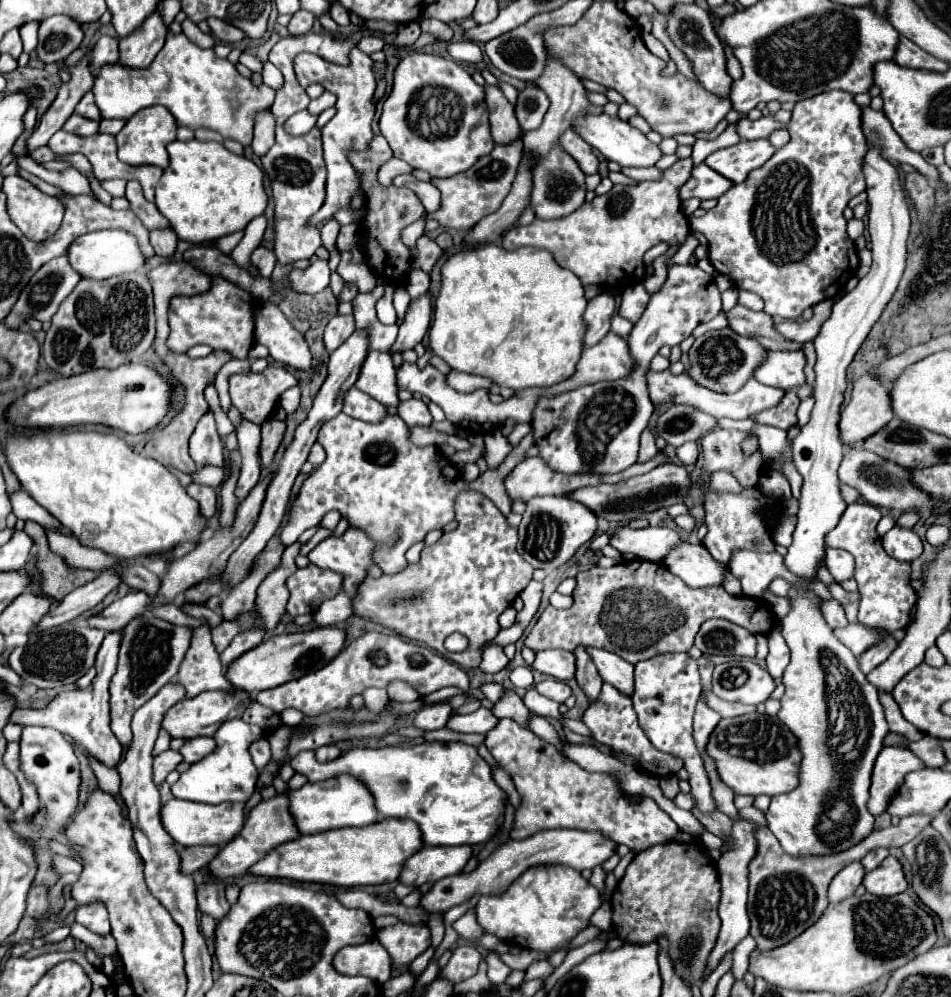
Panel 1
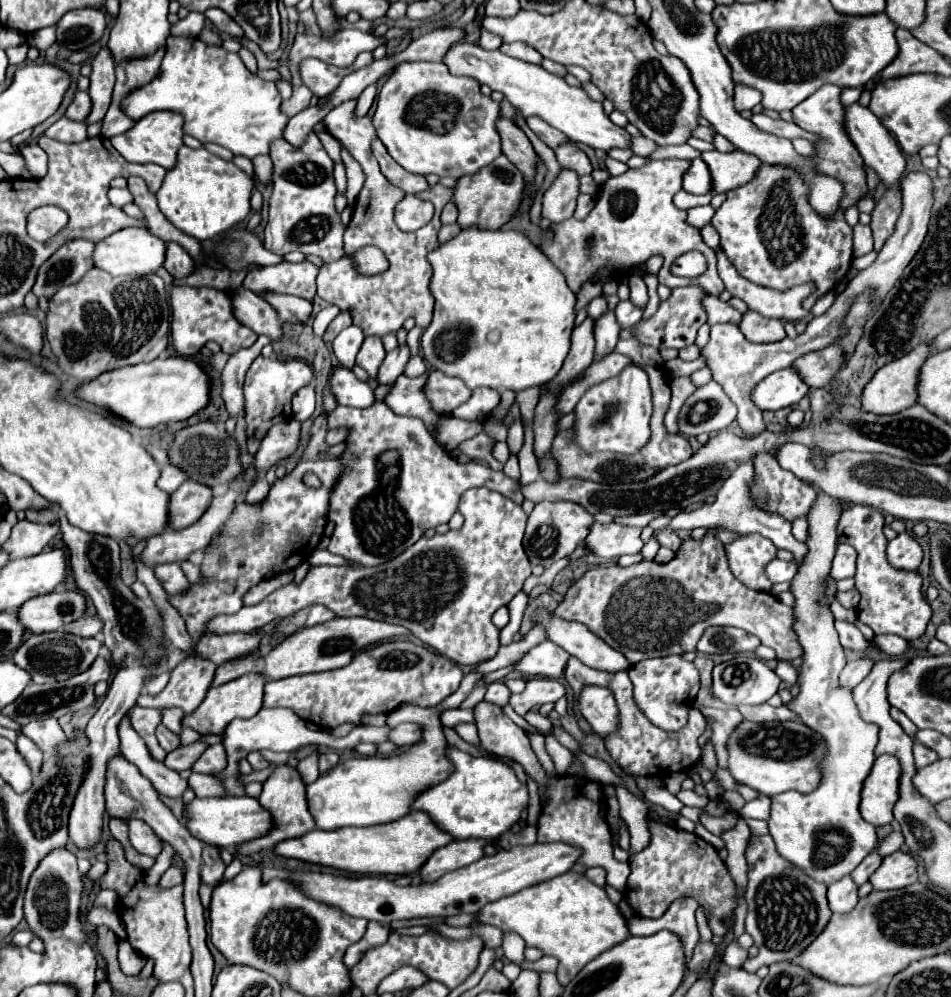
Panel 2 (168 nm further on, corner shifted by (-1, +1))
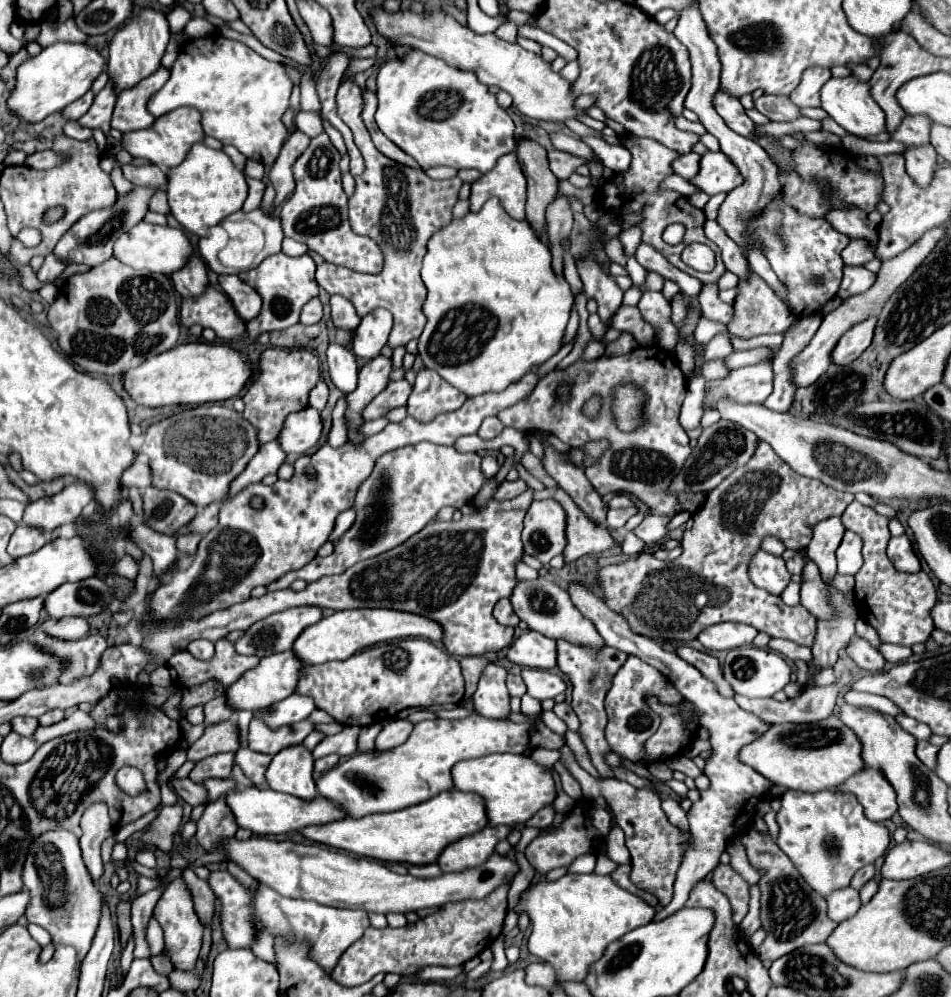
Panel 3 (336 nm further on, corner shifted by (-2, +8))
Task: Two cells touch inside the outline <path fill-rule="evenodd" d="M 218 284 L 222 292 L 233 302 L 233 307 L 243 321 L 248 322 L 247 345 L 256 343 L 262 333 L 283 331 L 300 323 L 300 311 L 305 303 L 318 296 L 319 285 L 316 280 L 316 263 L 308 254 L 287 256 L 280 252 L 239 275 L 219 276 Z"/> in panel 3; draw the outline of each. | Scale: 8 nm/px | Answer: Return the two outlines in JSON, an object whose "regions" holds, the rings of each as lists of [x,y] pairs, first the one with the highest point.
{"regions":[[[[280,252],[266,257],[265,260],[251,269],[239,273],[238,277],[253,287],[263,299],[261,314],[256,320],[248,322],[247,345],[256,343],[262,333],[283,331],[300,323],[300,311],[305,303],[318,296],[319,285],[316,280],[316,263],[308,254],[287,256]]],[[[233,274],[219,276],[218,284],[222,292],[233,302],[236,313],[243,321],[256,320],[260,316],[263,299],[253,287]]]]}

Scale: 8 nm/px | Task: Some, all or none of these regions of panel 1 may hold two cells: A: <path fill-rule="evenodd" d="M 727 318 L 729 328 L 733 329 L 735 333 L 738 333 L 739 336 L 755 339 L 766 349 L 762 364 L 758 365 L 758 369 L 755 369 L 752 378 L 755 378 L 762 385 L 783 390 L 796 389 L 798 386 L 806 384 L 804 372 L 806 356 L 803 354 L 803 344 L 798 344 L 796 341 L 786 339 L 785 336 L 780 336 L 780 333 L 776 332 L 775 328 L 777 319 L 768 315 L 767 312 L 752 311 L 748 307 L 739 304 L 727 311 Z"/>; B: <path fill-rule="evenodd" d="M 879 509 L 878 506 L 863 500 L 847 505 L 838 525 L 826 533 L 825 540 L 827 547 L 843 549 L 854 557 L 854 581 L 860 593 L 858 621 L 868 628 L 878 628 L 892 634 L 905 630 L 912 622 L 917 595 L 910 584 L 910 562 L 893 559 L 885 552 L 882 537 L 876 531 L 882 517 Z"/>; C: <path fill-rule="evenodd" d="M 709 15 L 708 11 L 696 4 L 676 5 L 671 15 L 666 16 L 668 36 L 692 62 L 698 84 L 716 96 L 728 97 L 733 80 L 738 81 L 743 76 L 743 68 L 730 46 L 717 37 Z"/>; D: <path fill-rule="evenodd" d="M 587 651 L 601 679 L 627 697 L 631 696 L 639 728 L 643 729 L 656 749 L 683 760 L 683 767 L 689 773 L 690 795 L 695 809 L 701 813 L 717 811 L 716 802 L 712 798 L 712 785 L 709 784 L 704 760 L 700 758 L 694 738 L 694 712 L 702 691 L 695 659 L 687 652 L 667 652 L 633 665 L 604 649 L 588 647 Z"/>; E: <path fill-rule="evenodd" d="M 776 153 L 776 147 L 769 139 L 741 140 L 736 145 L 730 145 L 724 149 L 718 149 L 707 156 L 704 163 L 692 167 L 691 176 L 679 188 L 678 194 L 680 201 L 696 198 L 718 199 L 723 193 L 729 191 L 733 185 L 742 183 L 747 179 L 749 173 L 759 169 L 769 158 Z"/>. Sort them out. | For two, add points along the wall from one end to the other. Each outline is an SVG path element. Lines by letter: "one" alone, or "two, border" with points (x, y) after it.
A: two, border (766, 350), (789, 349), (802, 351)
B: one
C: two, border (722, 42), (720, 44), (725, 53), (724, 67), (732, 80)
D: two, border (634, 665), (634, 690), (631, 696)
E: two, border (704, 163), (720, 173), (735, 183)

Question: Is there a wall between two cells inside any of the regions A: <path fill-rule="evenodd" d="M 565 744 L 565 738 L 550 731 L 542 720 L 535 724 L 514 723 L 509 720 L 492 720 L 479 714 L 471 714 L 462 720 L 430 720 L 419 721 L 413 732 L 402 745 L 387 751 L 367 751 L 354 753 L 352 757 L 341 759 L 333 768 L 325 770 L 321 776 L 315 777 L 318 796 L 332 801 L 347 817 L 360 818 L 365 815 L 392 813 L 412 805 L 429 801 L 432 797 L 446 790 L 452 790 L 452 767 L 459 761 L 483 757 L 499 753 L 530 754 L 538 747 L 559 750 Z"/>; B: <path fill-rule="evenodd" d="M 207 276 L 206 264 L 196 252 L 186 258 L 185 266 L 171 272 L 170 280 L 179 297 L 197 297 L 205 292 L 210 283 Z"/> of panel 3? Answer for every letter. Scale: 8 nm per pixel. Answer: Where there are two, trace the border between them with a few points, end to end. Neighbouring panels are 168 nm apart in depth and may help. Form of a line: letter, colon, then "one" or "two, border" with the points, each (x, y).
A: one
B: one

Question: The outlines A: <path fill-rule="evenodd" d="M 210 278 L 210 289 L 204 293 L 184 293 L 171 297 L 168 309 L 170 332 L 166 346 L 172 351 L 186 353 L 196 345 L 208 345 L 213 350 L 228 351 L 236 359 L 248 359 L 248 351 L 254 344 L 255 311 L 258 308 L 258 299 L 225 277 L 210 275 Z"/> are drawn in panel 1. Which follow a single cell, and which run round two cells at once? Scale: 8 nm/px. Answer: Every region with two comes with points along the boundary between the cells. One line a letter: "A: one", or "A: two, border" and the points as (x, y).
A: one

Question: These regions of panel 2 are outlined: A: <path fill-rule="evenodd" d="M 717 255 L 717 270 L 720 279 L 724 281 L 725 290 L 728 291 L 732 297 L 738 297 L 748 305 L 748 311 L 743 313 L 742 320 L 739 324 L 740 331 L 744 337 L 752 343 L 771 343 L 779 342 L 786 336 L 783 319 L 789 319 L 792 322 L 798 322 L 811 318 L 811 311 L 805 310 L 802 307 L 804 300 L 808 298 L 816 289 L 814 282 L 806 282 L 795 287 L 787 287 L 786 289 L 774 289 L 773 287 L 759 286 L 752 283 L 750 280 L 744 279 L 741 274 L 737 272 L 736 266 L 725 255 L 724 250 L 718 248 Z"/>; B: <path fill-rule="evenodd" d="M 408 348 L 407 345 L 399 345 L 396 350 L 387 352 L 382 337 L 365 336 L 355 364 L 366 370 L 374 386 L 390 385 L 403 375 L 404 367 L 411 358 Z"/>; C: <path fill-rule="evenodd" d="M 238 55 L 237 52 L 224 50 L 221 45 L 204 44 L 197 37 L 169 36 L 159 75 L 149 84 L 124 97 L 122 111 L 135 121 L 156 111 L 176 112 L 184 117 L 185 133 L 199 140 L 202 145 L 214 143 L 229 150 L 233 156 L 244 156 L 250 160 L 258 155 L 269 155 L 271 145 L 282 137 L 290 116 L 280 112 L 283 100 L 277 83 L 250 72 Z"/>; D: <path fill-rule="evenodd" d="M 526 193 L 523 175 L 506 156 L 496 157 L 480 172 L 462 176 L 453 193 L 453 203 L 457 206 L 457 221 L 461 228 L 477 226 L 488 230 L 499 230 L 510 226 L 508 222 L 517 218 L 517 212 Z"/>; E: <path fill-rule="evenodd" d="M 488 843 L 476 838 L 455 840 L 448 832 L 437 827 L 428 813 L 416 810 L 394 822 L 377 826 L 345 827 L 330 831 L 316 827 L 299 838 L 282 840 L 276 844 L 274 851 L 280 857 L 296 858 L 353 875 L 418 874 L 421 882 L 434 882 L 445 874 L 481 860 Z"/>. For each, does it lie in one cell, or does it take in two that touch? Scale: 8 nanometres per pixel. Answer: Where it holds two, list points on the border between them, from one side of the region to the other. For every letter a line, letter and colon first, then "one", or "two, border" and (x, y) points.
A: two, border (748, 309), (758, 311), (768, 317), (778, 317), (781, 320)
B: two, border (387, 352), (379, 365), (374, 380)
C: one
D: one
E: two, border (455, 840), (438, 847), (418, 869), (418, 873)

